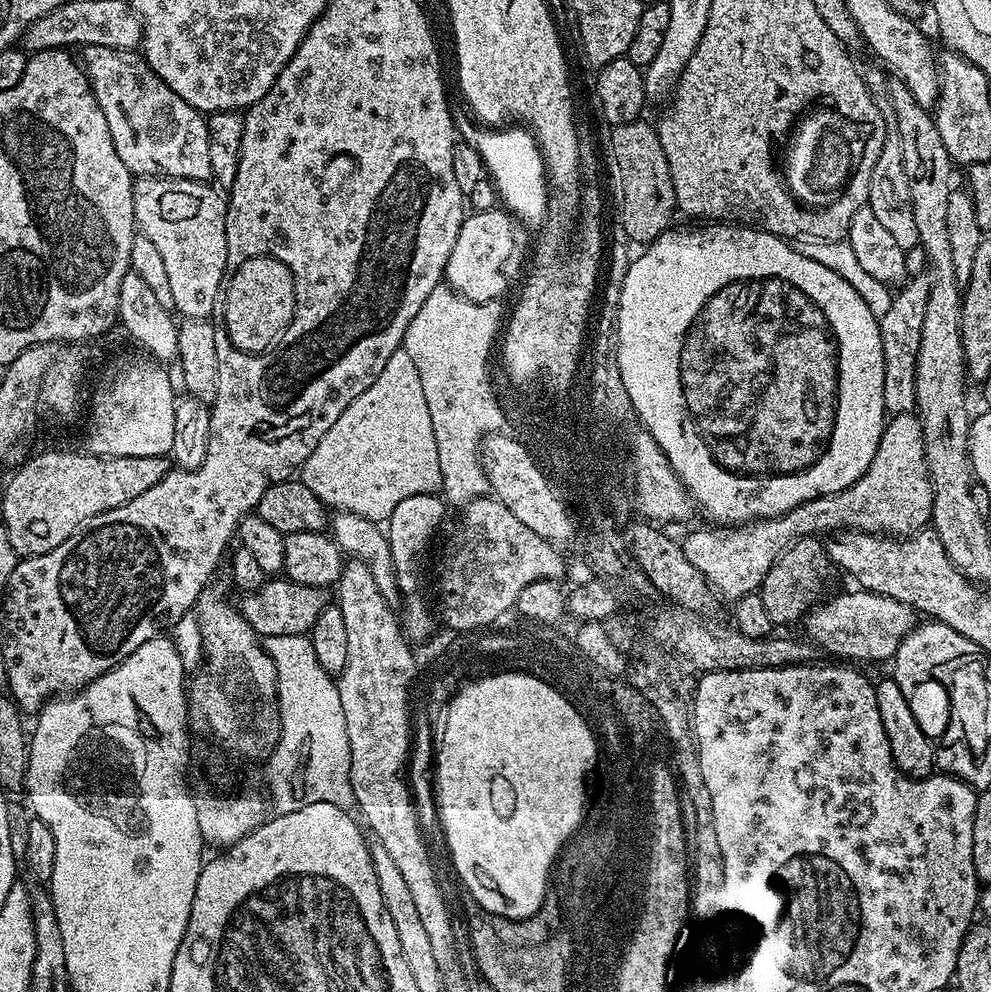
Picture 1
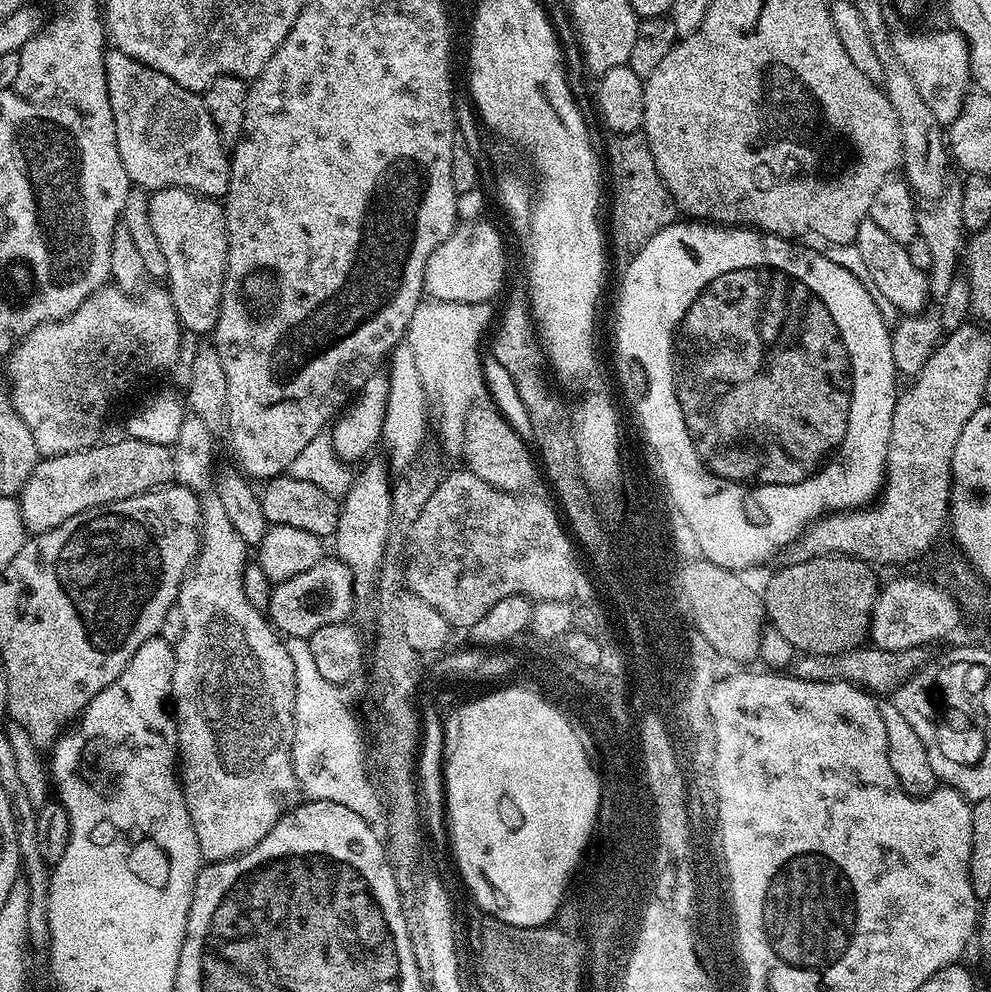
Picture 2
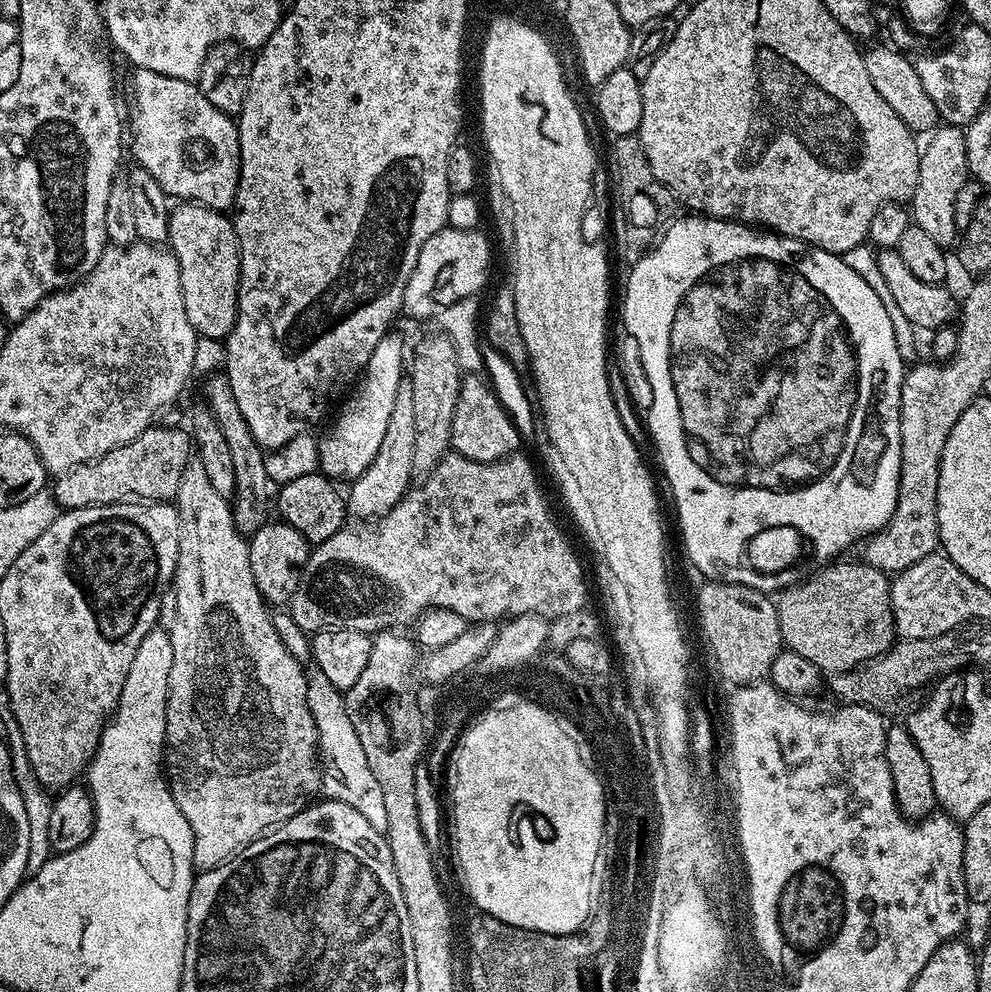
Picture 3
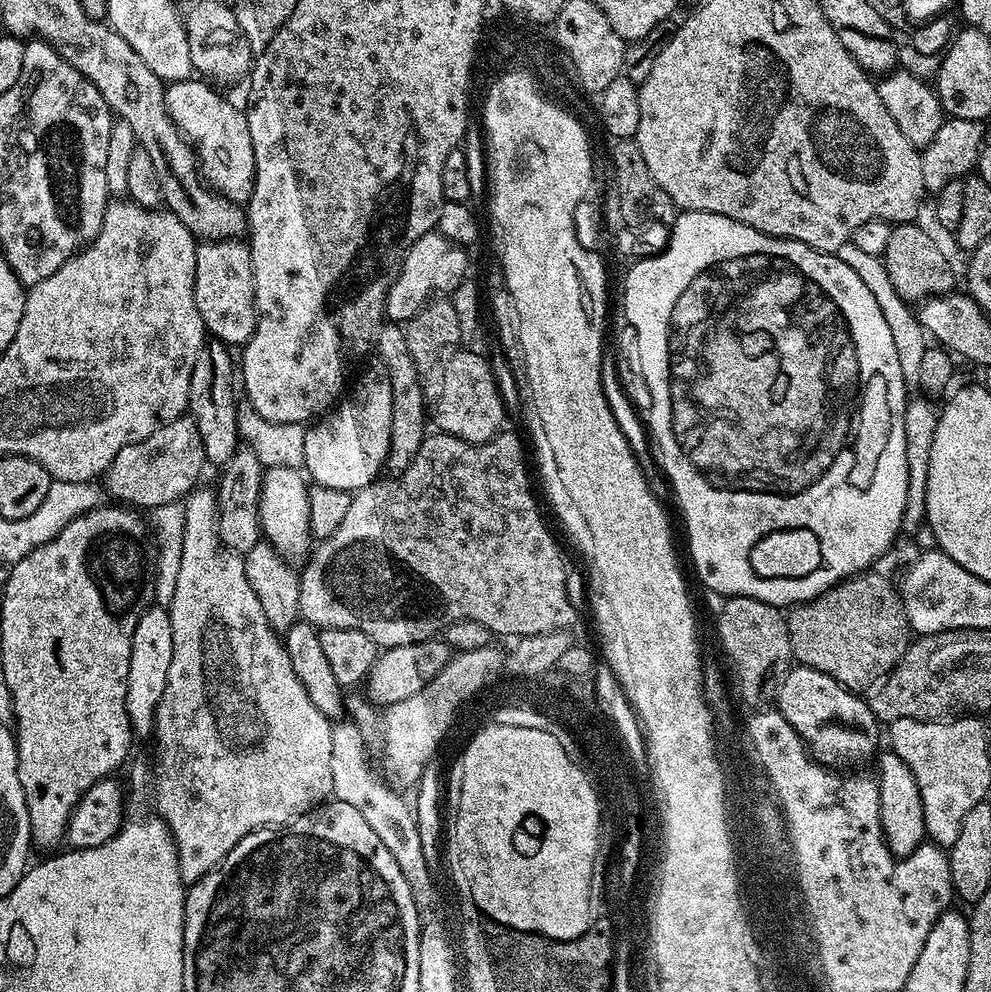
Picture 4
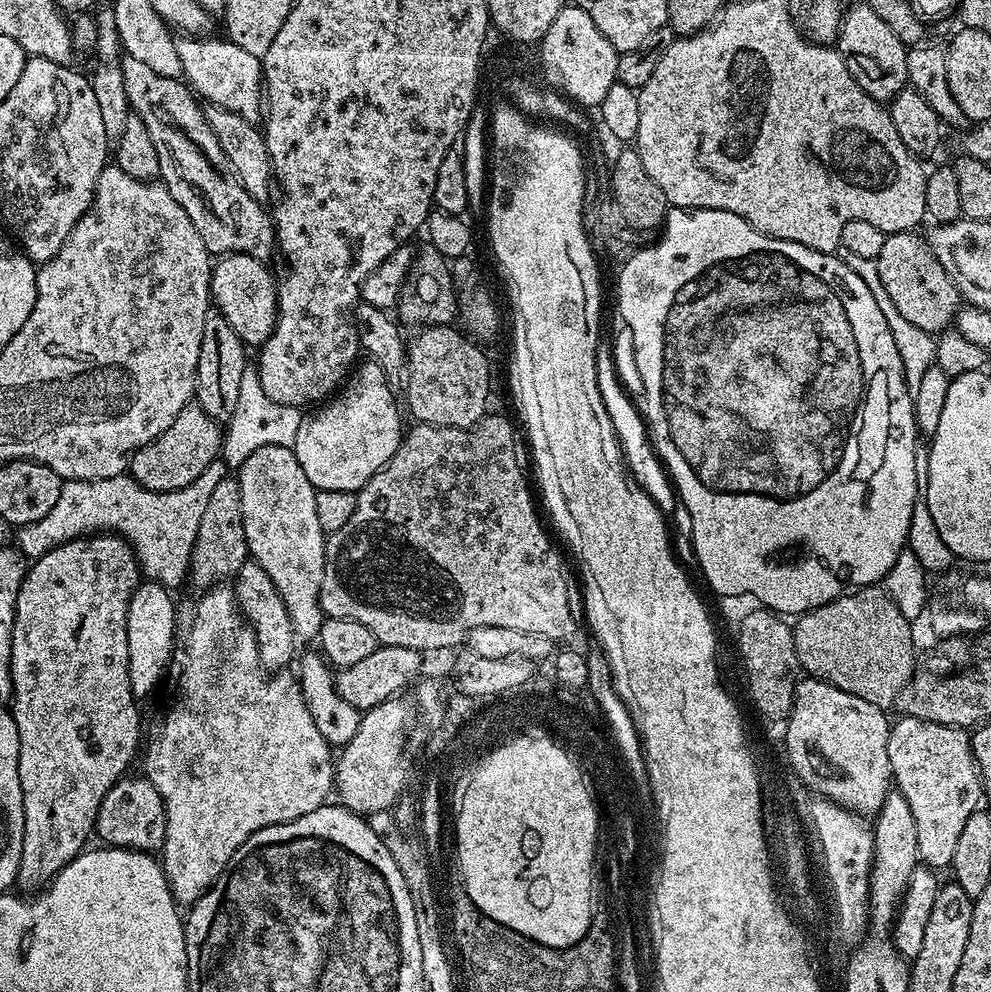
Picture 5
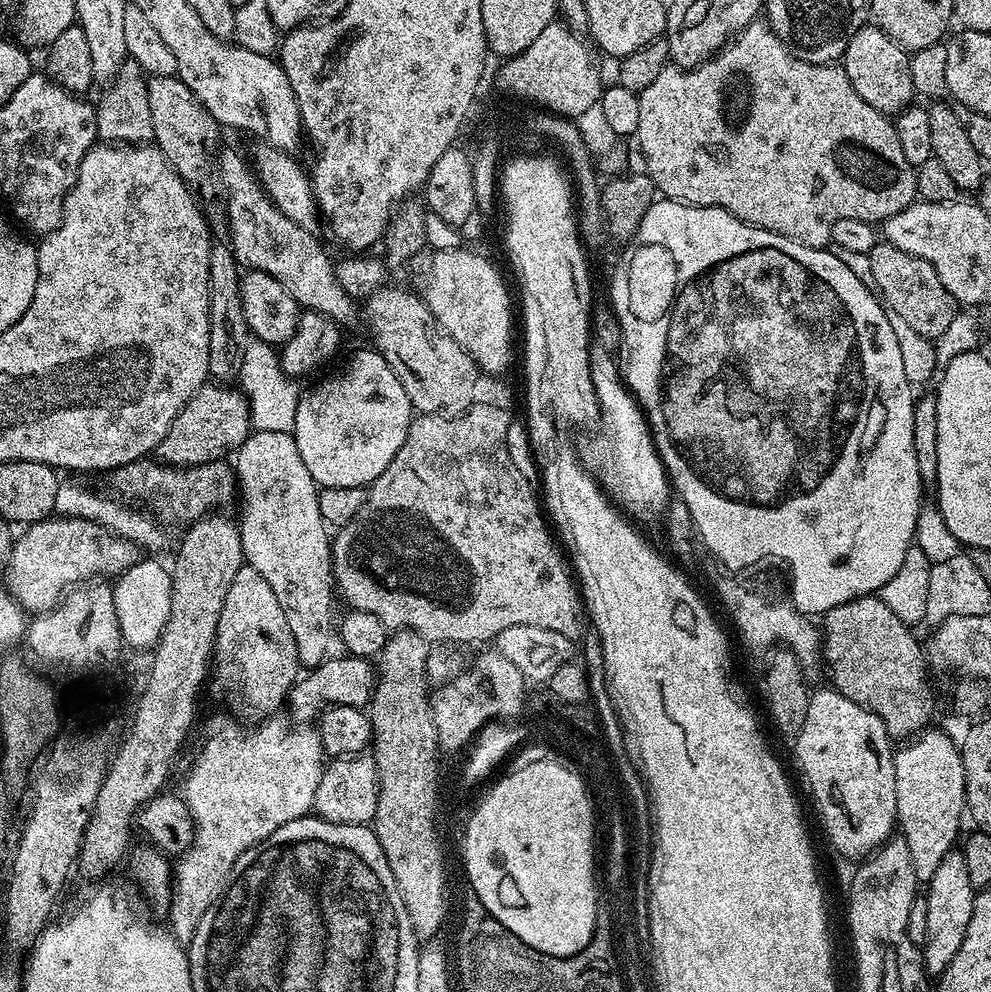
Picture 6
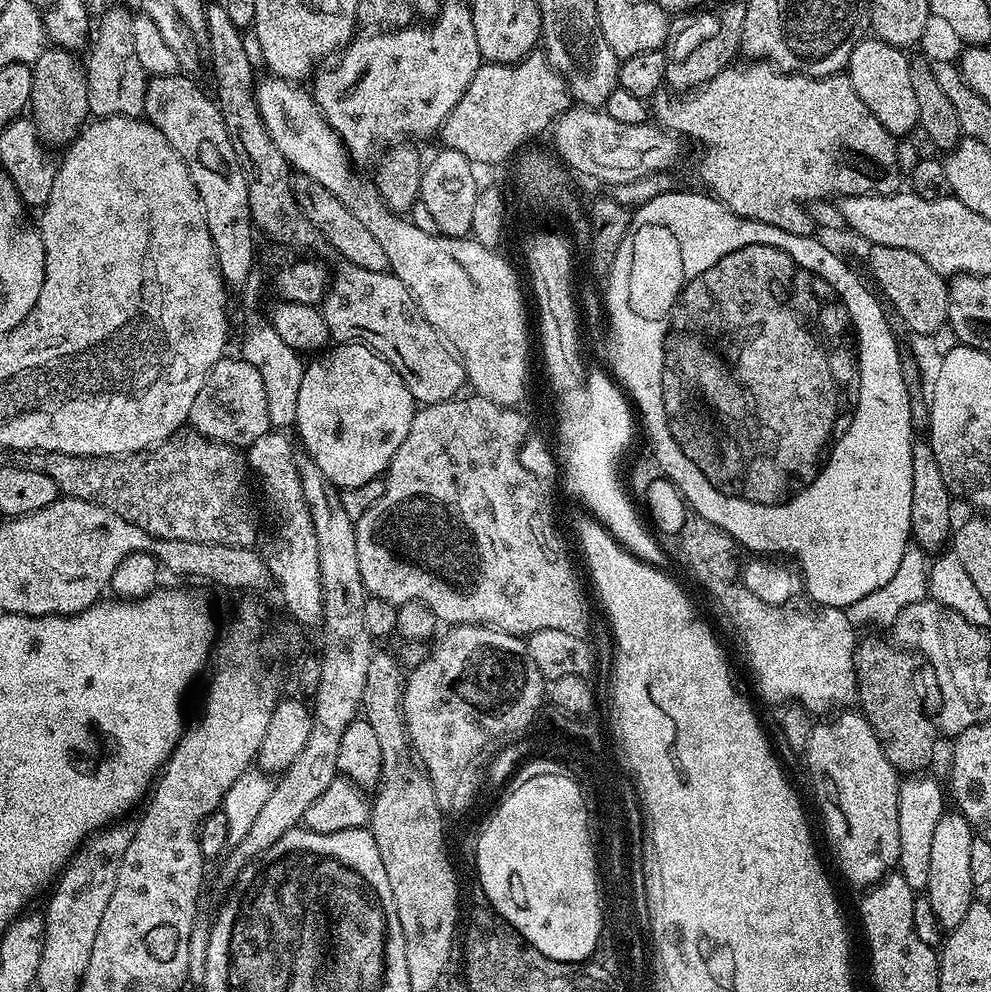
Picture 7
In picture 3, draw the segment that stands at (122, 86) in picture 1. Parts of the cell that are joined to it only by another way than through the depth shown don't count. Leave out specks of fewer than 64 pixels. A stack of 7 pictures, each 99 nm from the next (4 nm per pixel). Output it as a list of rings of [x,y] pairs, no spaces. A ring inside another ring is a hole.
[[[135,69],[132,76],[132,128],[130,124],[130,144],[132,140],[132,156],[139,167],[145,168],[150,174],[154,174],[158,186],[169,198],[179,198],[184,202],[195,202],[212,208],[215,212],[227,213],[236,203],[236,191],[240,181],[240,147],[238,146],[237,121],[233,117],[227,116],[218,106],[213,106],[207,99],[206,94],[202,94],[199,83],[183,80],[182,78],[166,78],[162,74],[154,74],[154,70]]]

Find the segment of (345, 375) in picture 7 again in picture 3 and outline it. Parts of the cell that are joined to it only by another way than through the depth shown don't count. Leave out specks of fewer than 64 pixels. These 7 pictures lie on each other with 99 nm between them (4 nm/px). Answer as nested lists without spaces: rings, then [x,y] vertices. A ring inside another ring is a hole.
[[[390,330],[382,342],[374,346],[374,354],[370,354],[370,362],[366,362],[354,391],[343,401],[344,413],[333,422],[332,429],[324,437],[319,437],[319,471],[329,480],[354,481],[364,473],[366,466],[370,466],[370,462],[374,462],[374,454],[378,454],[378,446],[382,446],[382,437],[386,435],[386,422],[390,422],[390,413],[394,410],[398,386],[405,378],[404,340],[396,330]]]

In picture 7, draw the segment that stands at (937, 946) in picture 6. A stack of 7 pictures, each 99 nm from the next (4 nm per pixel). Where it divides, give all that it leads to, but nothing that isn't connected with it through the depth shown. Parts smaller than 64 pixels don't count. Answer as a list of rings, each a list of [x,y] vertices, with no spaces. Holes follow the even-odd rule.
[[[948,810],[934,829],[934,843],[930,850],[930,882],[926,899],[934,906],[941,929],[950,930],[966,918],[966,910],[974,902],[974,885],[970,878],[970,842],[974,835],[972,823],[958,810]]]

